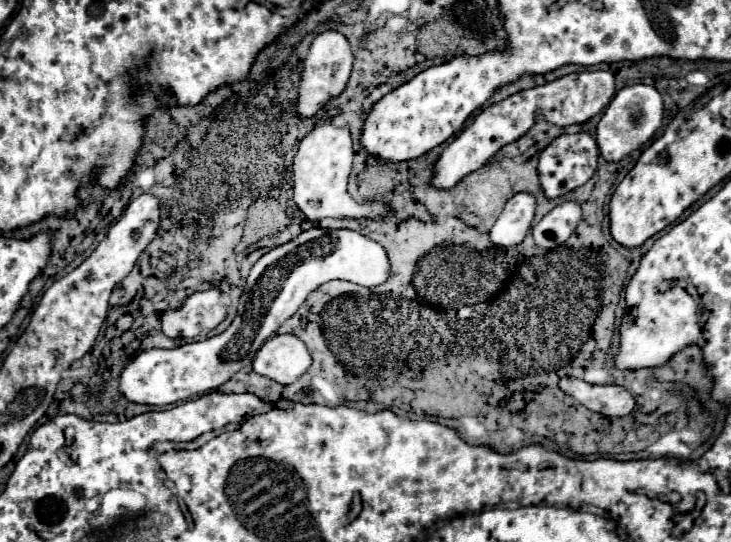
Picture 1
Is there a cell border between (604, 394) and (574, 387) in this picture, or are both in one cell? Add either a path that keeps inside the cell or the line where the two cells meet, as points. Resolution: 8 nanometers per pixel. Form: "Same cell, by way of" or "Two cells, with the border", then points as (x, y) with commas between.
Same cell, by way of (596, 392)

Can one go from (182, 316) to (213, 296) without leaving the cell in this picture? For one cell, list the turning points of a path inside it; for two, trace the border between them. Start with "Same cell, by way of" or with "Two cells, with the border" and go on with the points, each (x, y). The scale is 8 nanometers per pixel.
Same cell, by way of (196, 301)

